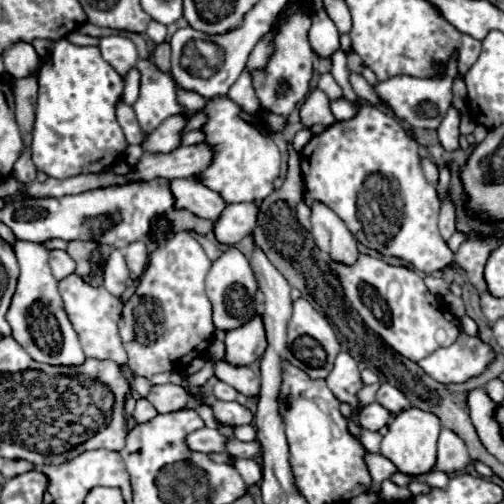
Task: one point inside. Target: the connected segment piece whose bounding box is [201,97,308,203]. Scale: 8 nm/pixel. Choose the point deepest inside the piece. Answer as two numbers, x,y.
248,160

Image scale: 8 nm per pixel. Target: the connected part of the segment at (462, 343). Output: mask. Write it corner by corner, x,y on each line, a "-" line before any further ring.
461,333
453,345
433,351
419,365
439,383
461,383
475,377
477,369
485,369
493,357
495,353
485,341

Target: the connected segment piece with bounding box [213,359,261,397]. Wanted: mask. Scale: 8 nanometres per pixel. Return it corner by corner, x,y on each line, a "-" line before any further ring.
219,359
213,363
213,369
215,369
217,379
235,387
239,393
247,397
253,397
259,393
261,379
251,371
251,367
239,367
239,365
227,363
225,359

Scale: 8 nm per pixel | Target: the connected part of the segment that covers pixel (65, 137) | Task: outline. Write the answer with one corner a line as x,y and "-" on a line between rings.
67,39
55,41
51,55
39,71
39,99
33,123
35,167
49,177
67,179
81,173
101,173
105,169
103,159
119,159
127,149
123,129
117,123
117,105
121,101
123,87
123,77
101,57
97,47
79,47

